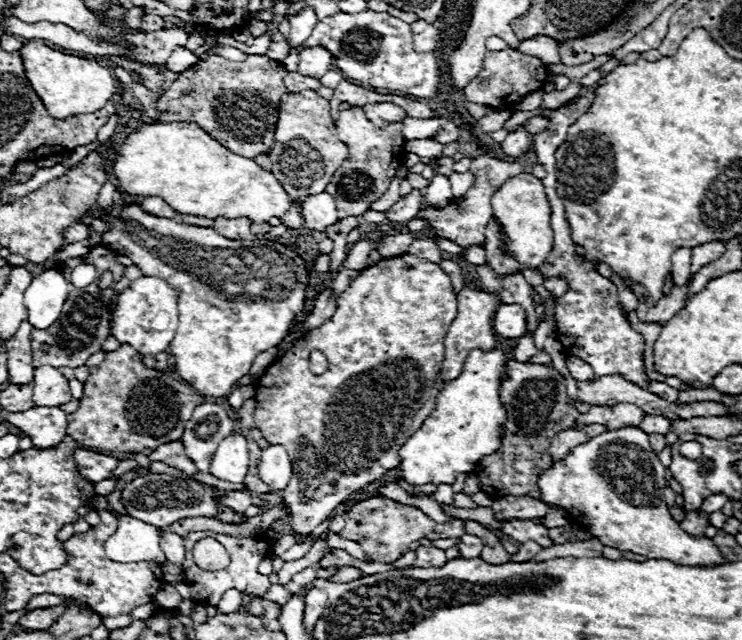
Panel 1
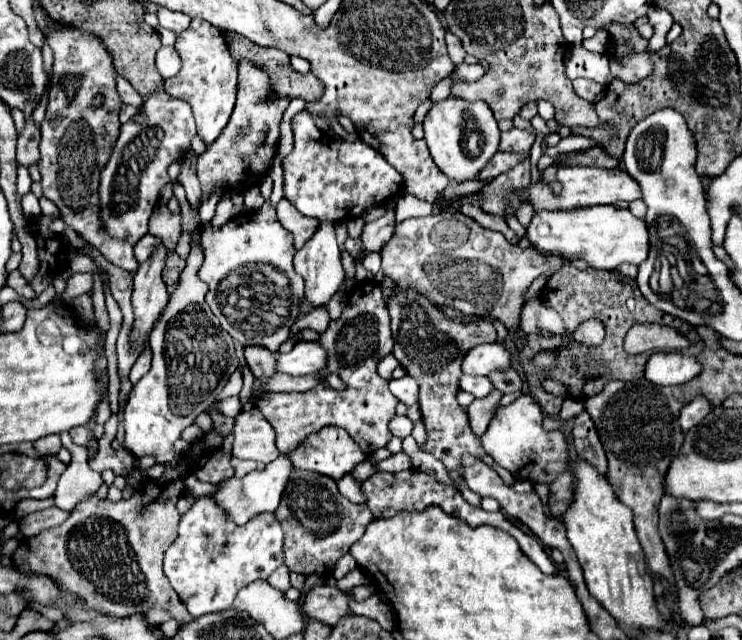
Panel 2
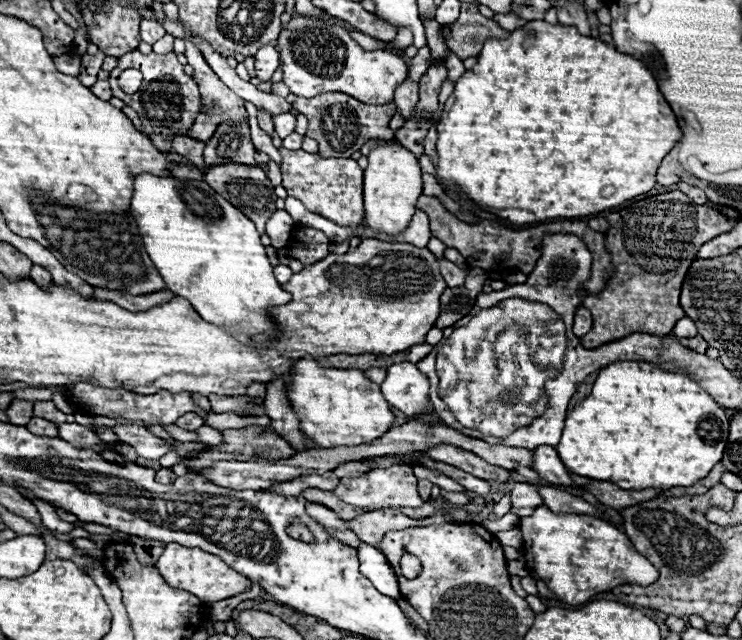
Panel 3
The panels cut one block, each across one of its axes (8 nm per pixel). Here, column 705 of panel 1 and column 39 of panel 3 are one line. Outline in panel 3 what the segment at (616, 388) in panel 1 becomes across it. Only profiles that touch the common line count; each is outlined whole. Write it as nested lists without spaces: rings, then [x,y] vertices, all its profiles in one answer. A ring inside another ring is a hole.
[[[34,402],[34,416],[50,420],[54,424],[64,424],[66,414],[62,414],[52,402]]]

